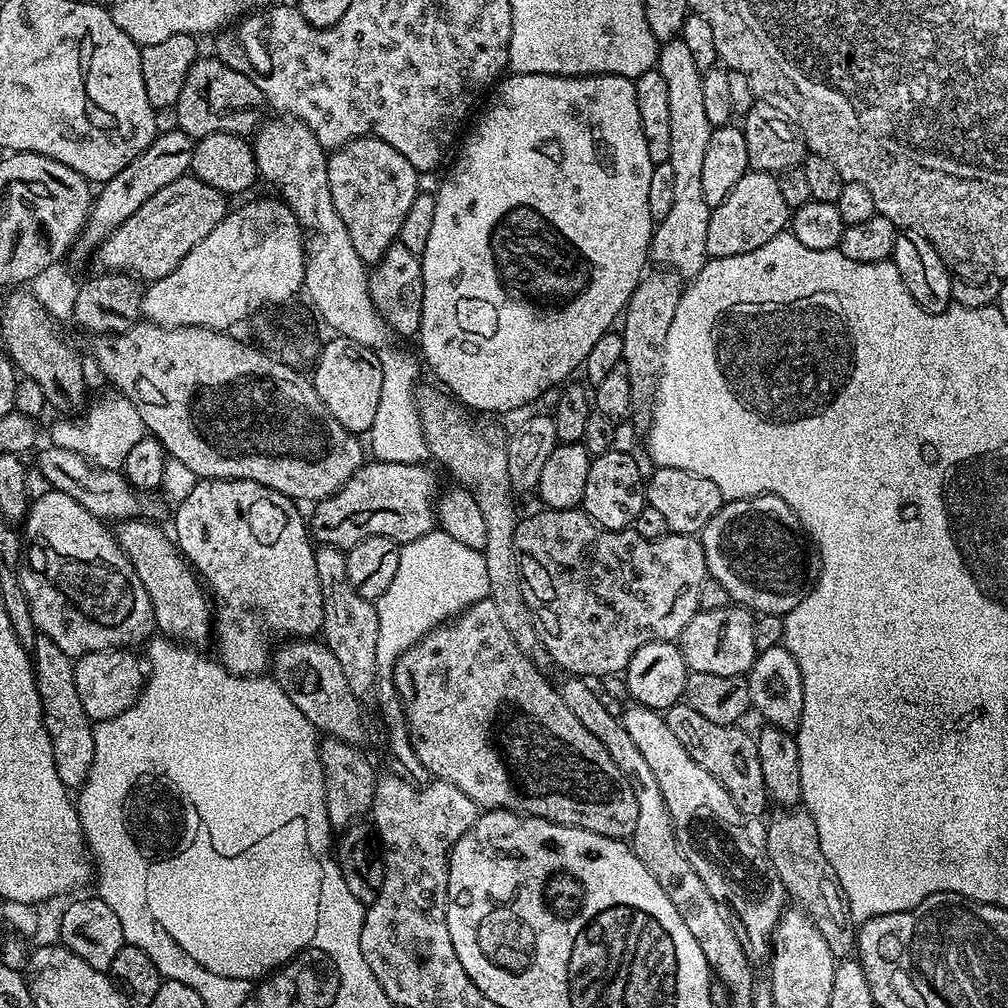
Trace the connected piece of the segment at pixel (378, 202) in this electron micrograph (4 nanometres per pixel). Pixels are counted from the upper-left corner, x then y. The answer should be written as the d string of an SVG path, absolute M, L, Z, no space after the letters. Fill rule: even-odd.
M363 136L343 144L329 155L328 177L334 210L338 210L338 218L346 222L346 231L350 233L350 242L354 242L354 250L358 250L358 258L362 258L368 266L379 264L384 251L397 243L402 230L402 218L406 218L410 206L414 206L414 198L418 194L416 168L410 166L410 162L406 162L406 158L402 158L402 154L398 154L390 142L382 142L376 136Z

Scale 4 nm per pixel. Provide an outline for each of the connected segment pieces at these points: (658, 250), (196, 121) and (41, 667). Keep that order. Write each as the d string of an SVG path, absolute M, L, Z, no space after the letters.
M669 40L661 47L660 54L656 57L655 71L660 72L662 79L666 81L666 94L670 98L670 158L667 164L674 166L674 202L670 206L670 214L666 214L666 218L655 225L650 260L653 265L663 266L681 278L691 278L698 275L704 263L710 259L706 250L706 230L710 226L713 209L702 194L702 161L714 125L710 118L706 118L702 99L702 73L698 66L694 66L694 54L687 48L684 40Z
M208 54L201 55L190 66L190 74L186 74L186 82L182 82L182 94L178 94L175 109L179 131L192 137L193 141L219 132L247 137L255 133L265 119L266 101L248 72L234 70L217 60L215 55Z
M37 633L32 649L33 672L38 686L39 700L43 706L43 720L47 733L50 734L54 766L65 788L78 790L88 777L94 760L94 722L83 709L78 695L77 683L74 682L75 663L73 659L59 650L48 635Z

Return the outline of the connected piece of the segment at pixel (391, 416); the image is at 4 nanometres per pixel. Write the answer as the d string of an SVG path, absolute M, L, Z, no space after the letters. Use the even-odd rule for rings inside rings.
M385 347L379 353L382 362L382 395L378 397L374 426L366 434L366 444L371 455L382 462L418 464L428 456L428 447L416 409L416 364L406 353L392 347Z

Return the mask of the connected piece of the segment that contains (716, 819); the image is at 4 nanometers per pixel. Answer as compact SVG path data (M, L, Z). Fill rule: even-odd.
M629 703L623 709L622 721L666 798L666 810L670 810L672 829L676 831L686 862L698 870L698 878L706 882L706 890L728 909L742 929L749 957L756 962L767 961L773 950L772 937L786 911L786 893L766 850L765 821L759 816L742 814L742 810L734 806L734 798L726 794L722 782L718 782L714 774L706 774L706 770L686 754L686 746L674 738L657 709Z

